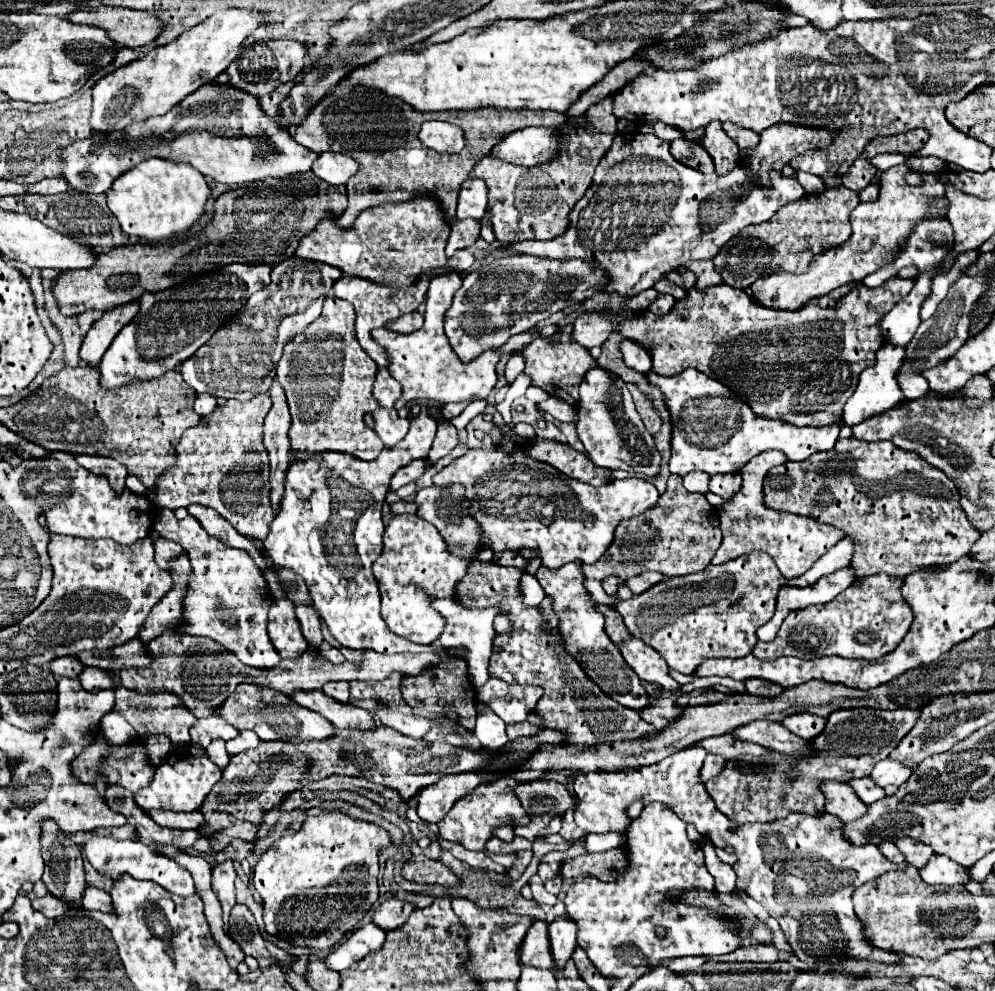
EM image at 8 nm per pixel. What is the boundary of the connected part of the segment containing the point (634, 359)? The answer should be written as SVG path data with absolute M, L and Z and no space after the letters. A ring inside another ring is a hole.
M629 340L623 342L623 346L619 346L621 354L623 354L623 362L627 368L637 370L637 372L649 372L651 370L651 354L641 348L639 344L631 344Z

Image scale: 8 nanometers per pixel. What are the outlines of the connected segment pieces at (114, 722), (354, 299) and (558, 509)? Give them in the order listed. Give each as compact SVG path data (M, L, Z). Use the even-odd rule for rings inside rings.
M109 712L101 718L99 728L101 728L101 736L105 738L105 744L109 748L121 748L139 738L127 720L123 720L123 716L117 716L113 712Z
M341 276L337 280L337 284L333 284L335 296L337 298L343 298L343 300L349 300L355 306L355 310L357 310L357 322L355 322L357 340L359 340L361 348L373 358L373 362L379 368L387 368L389 366L389 358L385 356L385 348L381 348L377 342L373 342L371 330L373 328L381 328L383 324L387 324L391 320L397 320L401 314L407 314L407 312L417 310L419 304L425 300L425 294L427 294L427 288L429 288L429 280L431 280L429 276L423 276L415 286L405 288L405 290L393 290L393 288L379 286L379 284L373 284L369 280L351 278L351 276Z
M525 446L513 454L501 448L467 450L463 458L433 478L435 486L459 482L467 488L471 516L481 524L481 544L491 546L493 552L519 552L521 548L529 548L541 554L541 562L547 568L561 568L577 560L581 564L593 564L611 546L617 524L653 508L660 497L655 486L645 479L625 478L597 488L589 486L567 478L547 464L533 462L523 450ZM567 502L571 502L571 528L567 526Z

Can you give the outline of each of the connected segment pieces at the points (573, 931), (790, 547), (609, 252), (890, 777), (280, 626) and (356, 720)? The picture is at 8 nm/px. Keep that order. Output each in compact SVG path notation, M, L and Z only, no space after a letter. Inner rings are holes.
M565 916L549 924L549 944L551 944L555 968L559 970L565 968L565 962L571 958L577 946L575 936L577 936L577 926L573 924L573 920L565 920Z
M777 450L761 452L761 456L755 456L749 464L743 468L743 488L735 494L731 502L725 502L725 506L719 510L721 530L723 530L723 542L719 550L715 552L711 564L725 564L729 560L735 560L737 556L745 556L751 550L767 552L773 562L777 564L779 572L787 578L799 578L805 574L831 546L835 546L839 540L845 538L845 534L839 528L833 528L829 524L821 524L807 516L787 514L771 510L763 504L763 478L765 472L769 472L773 466L785 464L787 456Z
M617 134L613 140L611 150L601 158L593 184L585 192L585 196L575 204L573 212L569 214L571 224L567 232L559 238L553 238L549 242L519 242L513 244L513 252L521 254L533 254L539 258L551 258L551 260L573 260L583 258L587 262L605 266L609 272L609 284L605 286L607 292L619 292L619 294L639 294L647 288L651 288L659 278L666 278L675 282L684 289L692 288L697 281L696 275L689 269L684 273L677 273L679 266L683 266L689 260L713 260L717 252L733 238L737 232L741 232L749 224L761 224L769 220L781 206L799 200L805 196L803 186L795 178L787 178L781 172L771 172L773 186L771 188L755 188L747 182L747 170L745 166L737 166L725 178L713 178L705 176L697 170L691 170L683 164L679 164L671 152L669 142L659 140L651 134ZM635 176L637 186L627 184Z
M885 758L873 768L871 778L879 786L887 786L887 784L901 786L911 774L913 774L913 768L909 768L907 764L901 764L899 760L893 760L893 758Z
M281 598L271 604L267 632L281 658L297 658L309 650L309 644L303 638L301 626L295 618L295 604L289 598Z
M321 690L313 692L295 692L293 700L299 706L305 706L323 718L327 718L335 728L349 728L349 730L373 730L377 724L373 722L371 714L367 710L361 710L353 704L339 704L337 700L331 700Z

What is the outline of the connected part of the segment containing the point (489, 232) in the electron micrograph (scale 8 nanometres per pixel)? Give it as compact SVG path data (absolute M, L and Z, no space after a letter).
M487 209L483 218L481 219L481 232L480 232L480 236L489 244L491 245L492 242L494 242L494 240L496 239L494 234L493 234L493 230L492 230L492 224L490 222L490 218L491 218L491 213L489 212L489 210Z

